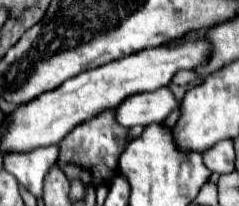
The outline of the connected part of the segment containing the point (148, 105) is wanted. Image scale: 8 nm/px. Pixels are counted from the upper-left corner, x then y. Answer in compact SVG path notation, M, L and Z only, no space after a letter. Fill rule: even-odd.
M168 88L134 94L116 108L116 122L124 128L148 126L152 122L164 122L174 108L178 108L178 102Z

